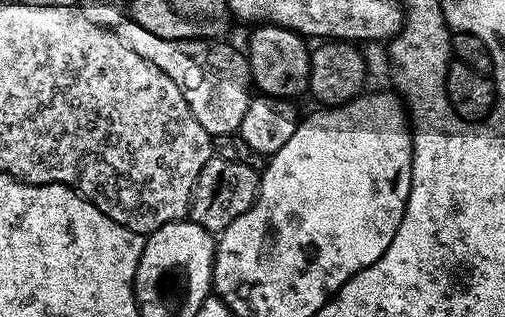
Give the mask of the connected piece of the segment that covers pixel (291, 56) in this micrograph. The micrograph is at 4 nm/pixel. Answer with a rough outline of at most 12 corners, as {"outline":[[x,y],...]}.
{"outline":[[258,24],[247,47],[260,95],[296,101],[309,90],[306,37]]}

